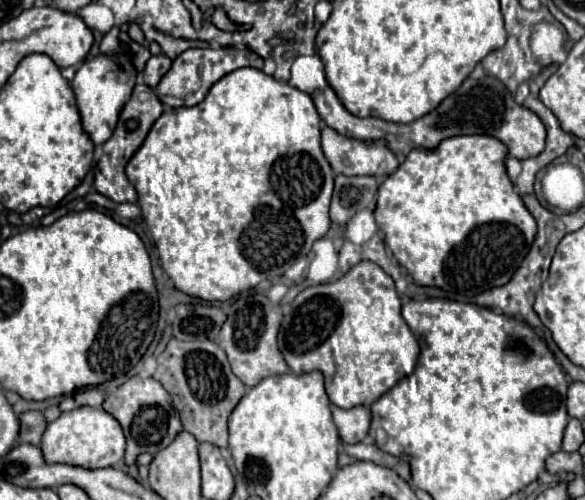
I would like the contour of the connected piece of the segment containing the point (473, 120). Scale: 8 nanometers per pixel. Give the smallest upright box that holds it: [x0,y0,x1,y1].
[312,77,546,161]

